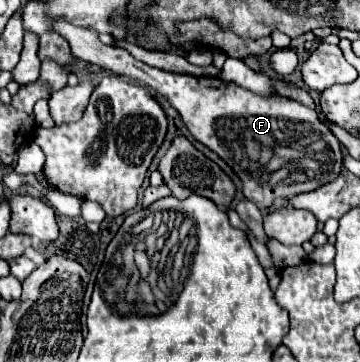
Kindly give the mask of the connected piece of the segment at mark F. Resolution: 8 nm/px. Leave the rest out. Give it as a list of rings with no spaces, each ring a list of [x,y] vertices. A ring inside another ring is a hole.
[[[59,19],[53,29],[69,41],[73,55],[109,69],[115,75],[139,81],[167,97],[167,101],[179,111],[191,135],[233,167],[243,181],[245,197],[261,211],[265,211],[275,199],[289,199],[335,181],[343,169],[339,139],[317,119],[309,107],[293,99],[263,99],[217,77],[193,77],[149,67],[121,47],[103,45],[95,29],[75,27],[63,19]],[[269,161],[283,163],[279,167],[271,165],[269,169]]]

